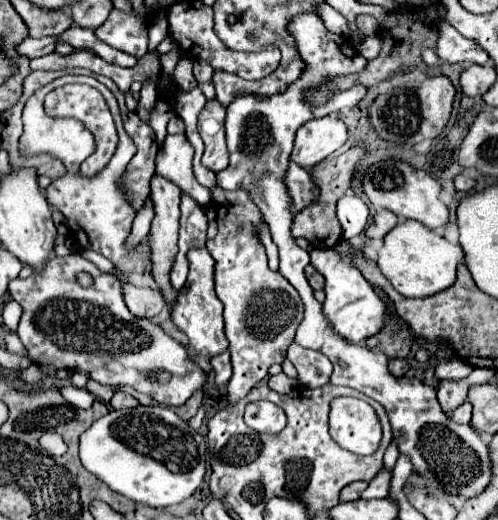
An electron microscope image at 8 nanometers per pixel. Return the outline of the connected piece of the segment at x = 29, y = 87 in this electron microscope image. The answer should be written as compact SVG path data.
M32 71L26 79L24 79L24 91L22 91L22 97L18 99L16 105L24 105L26 99L40 87L44 87L46 83L50 83L52 79L56 77L62 77L66 71Z

